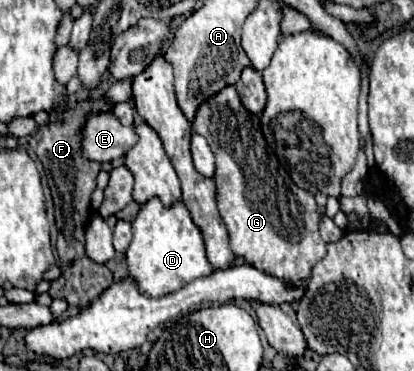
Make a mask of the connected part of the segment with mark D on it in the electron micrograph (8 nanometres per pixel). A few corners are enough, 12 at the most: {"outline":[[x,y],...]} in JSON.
{"outline":[[146,202],[128,276],[160,298],[212,274],[182,202]]}

